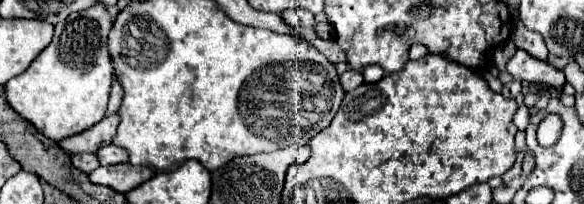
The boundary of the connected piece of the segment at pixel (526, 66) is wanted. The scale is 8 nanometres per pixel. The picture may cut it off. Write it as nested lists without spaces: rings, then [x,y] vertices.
[[[516,50],[516,54],[506,64],[506,70],[518,82],[540,82],[540,84],[548,84],[554,88],[562,88],[566,84],[562,70],[554,68],[552,64],[544,60],[530,56],[524,50]]]

